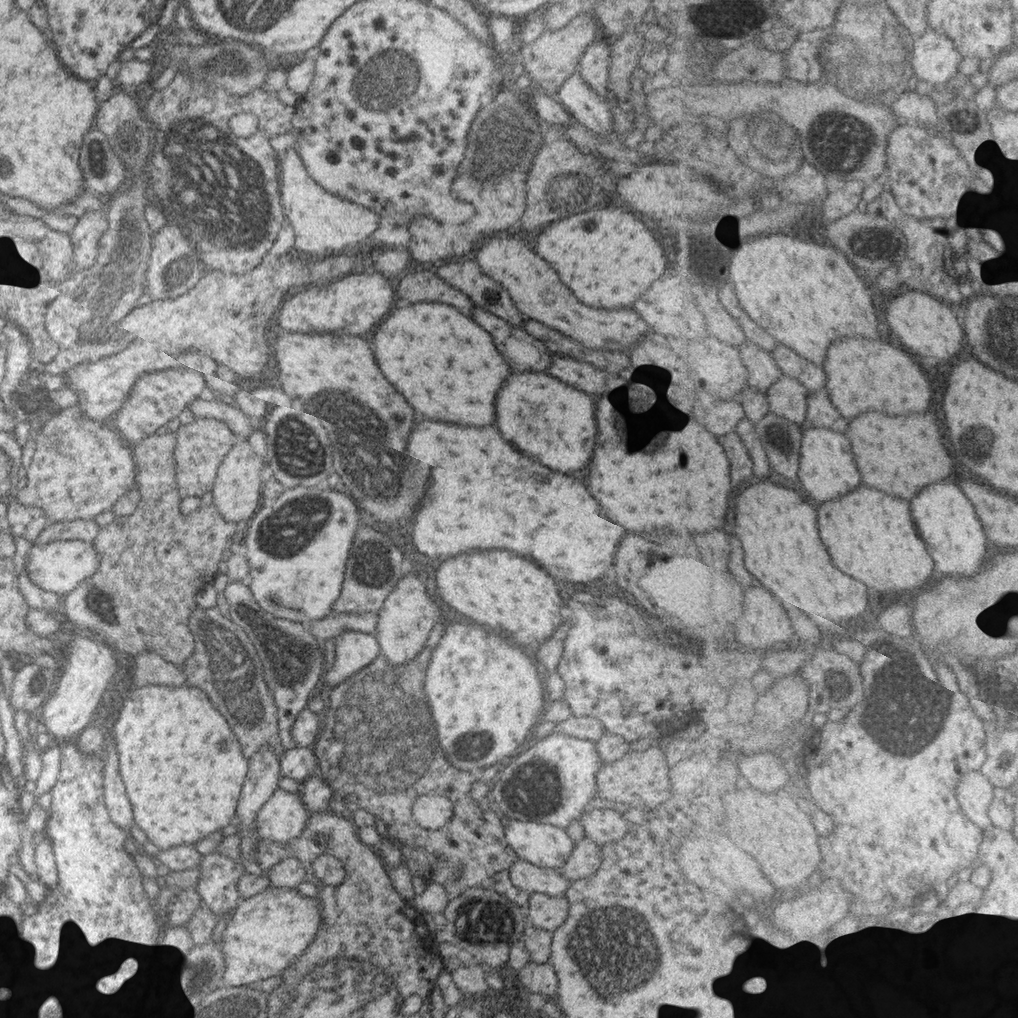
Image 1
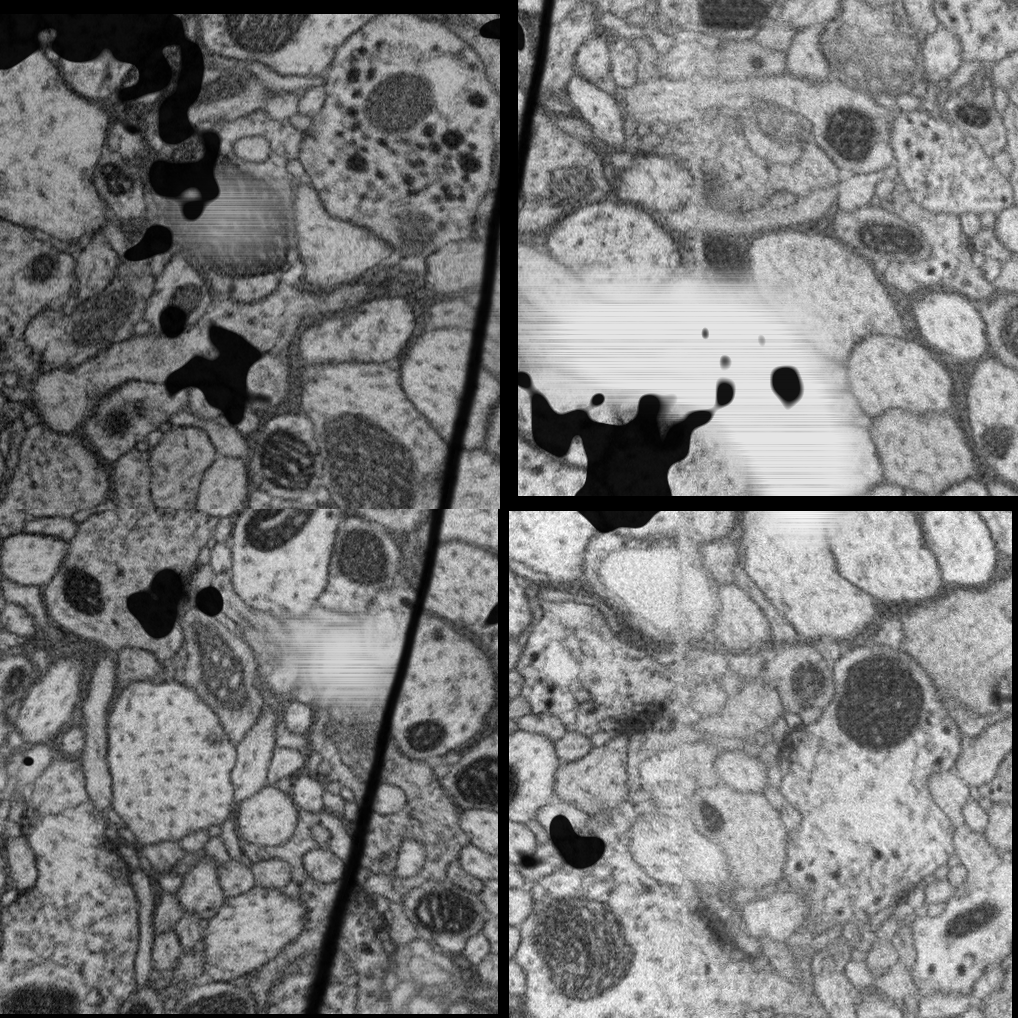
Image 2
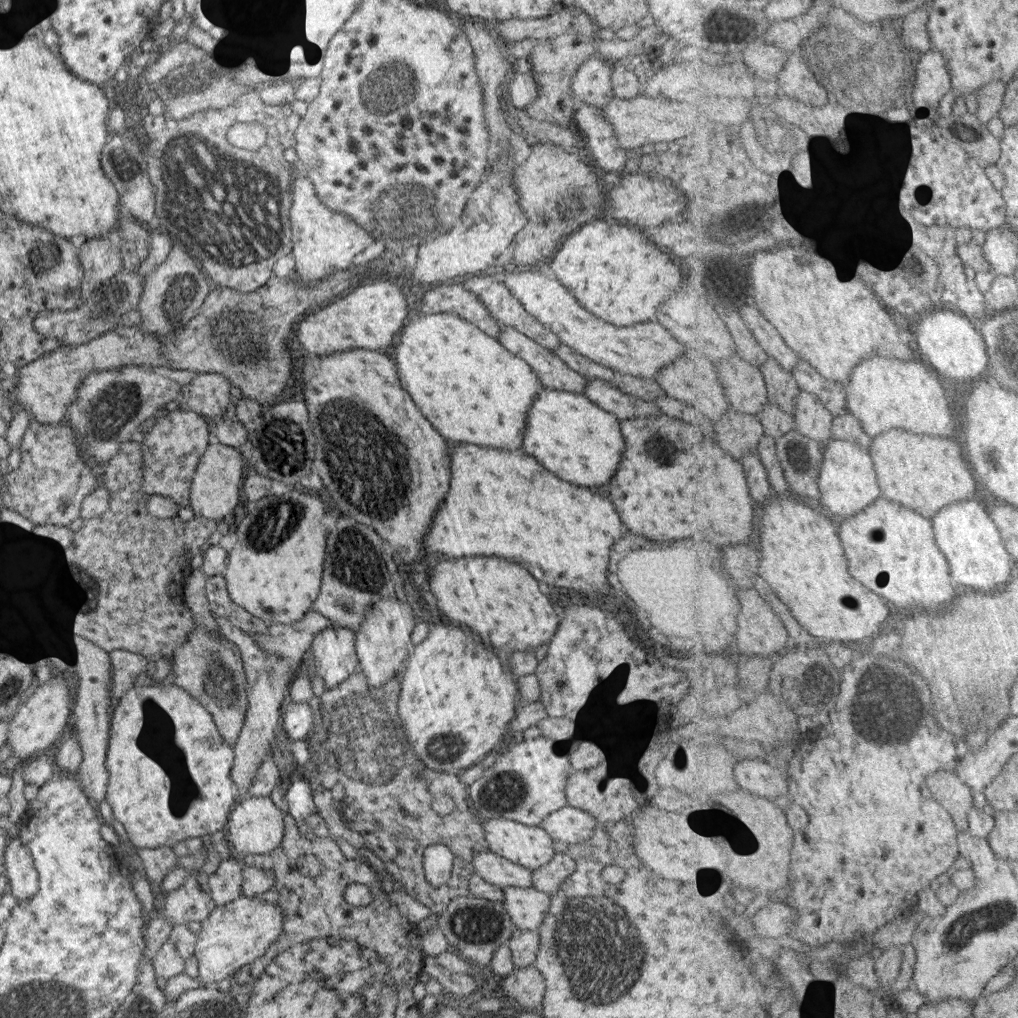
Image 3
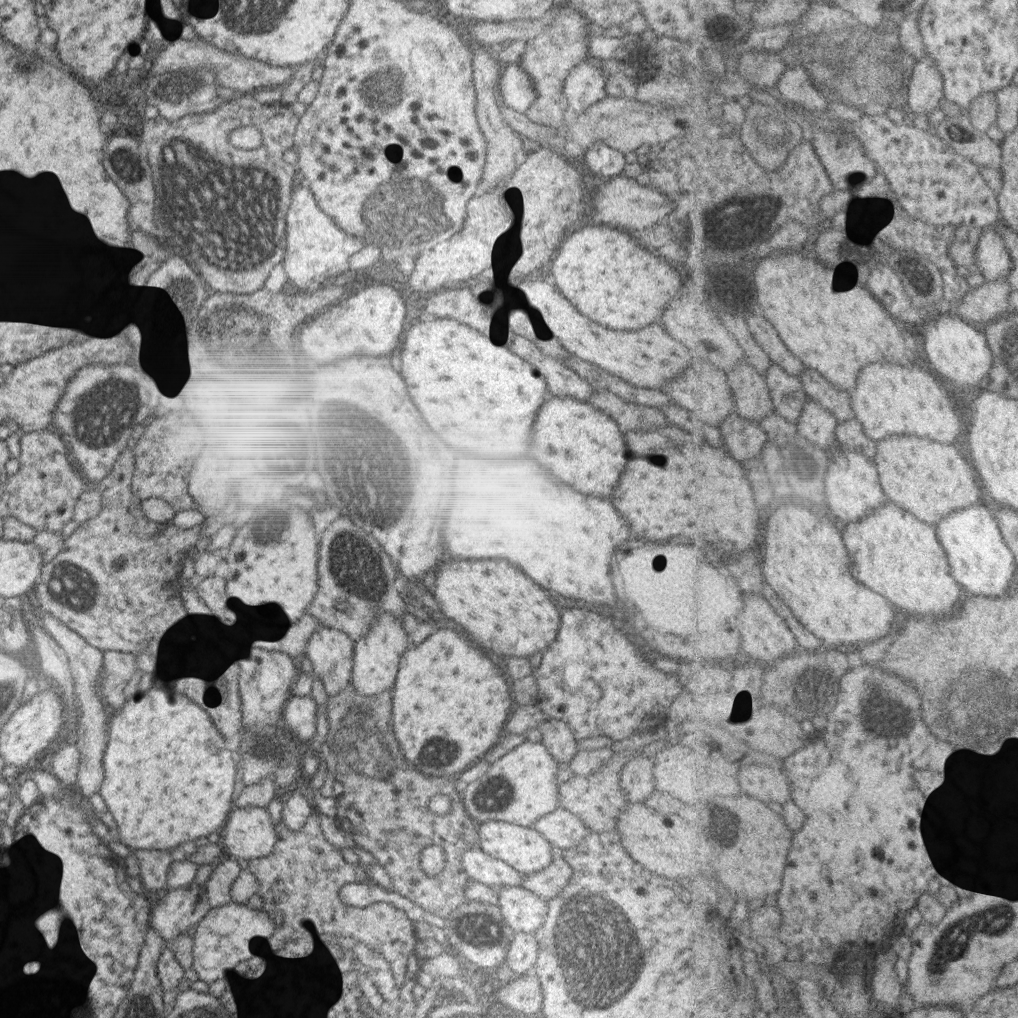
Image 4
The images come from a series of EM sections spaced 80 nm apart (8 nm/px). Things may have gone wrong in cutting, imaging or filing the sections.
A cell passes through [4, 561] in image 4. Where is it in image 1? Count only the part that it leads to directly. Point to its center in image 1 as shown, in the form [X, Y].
[58, 567]

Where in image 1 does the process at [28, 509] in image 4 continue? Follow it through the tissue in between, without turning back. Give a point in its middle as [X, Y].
[80, 468]

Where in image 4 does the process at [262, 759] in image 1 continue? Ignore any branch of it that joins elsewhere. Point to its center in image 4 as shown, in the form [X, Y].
[264, 676]

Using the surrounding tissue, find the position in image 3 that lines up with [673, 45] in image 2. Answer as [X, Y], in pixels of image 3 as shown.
[677, 61]

